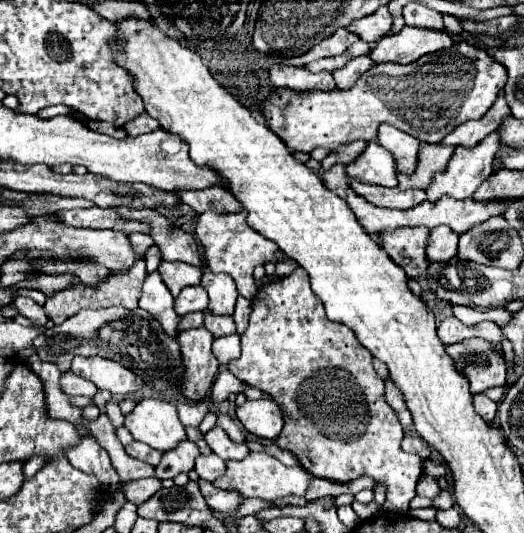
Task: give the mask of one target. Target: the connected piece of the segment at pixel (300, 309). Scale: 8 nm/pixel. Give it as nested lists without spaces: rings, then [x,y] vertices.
[[[298,267],[284,279],[270,281],[258,289],[252,301],[252,315],[246,333],[242,335],[240,359],[228,363],[228,369],[246,385],[270,395],[282,415],[284,427],[276,437],[276,447],[290,451],[300,465],[314,477],[348,483],[360,475],[370,475],[376,483],[388,487],[386,501],[382,505],[388,513],[406,513],[410,501],[416,495],[416,481],[420,479],[422,459],[412,453],[404,453],[400,443],[404,437],[396,411],[384,401],[384,381],[372,367],[372,353],[360,345],[354,331],[344,323],[330,321],[324,315],[324,305],[310,289],[308,273]]]

